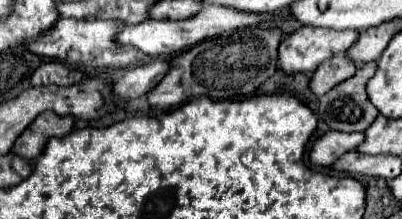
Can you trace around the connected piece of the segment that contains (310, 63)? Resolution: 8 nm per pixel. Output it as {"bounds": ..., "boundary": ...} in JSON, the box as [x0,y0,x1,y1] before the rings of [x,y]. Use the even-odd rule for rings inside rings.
{"bounds":[279,26,357,74],"boundary":[[[303,26],[287,36],[279,46],[279,66],[285,74],[313,72],[321,62],[335,54],[345,54],[355,42],[357,32]]]}

